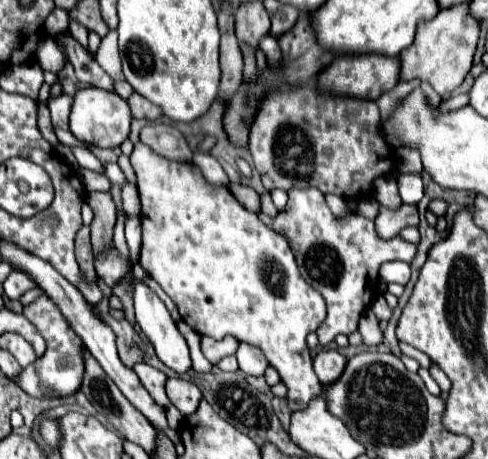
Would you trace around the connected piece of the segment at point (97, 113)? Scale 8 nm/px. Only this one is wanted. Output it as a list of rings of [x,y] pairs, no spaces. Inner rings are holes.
[[[86,87],[76,91],[74,105],[70,113],[70,131],[96,147],[118,147],[124,139],[128,139],[132,113],[128,107],[128,101],[112,91],[100,91],[98,87]]]

